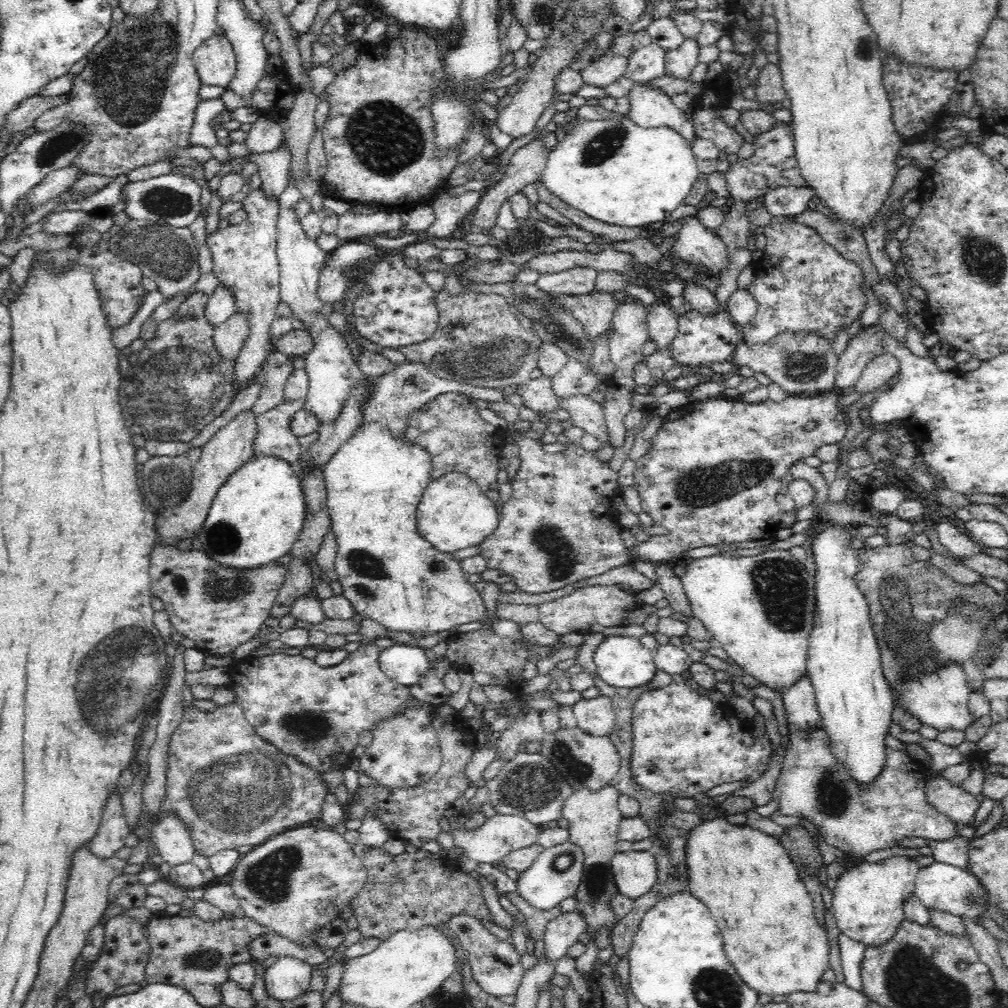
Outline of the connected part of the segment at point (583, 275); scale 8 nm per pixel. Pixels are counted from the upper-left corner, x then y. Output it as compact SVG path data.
M574 267L562 272L541 274L536 285L549 294L583 296L596 290L597 272L598 270L590 267Z

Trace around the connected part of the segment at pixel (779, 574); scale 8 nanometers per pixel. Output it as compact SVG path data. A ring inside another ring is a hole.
M768 550L763 551L762 554L756 554L756 556L742 556L742 557L726 557L726 554L722 552L717 556L710 558L697 559L685 568L683 576L680 577L682 585L684 585L684 592L688 595L692 612L703 623L704 627L712 635L715 640L715 645L718 645L726 651L727 656L734 660L738 666L742 667L745 674L750 674L752 678L756 678L762 686L770 688L770 690L782 690L783 693L794 686L804 674L807 674L807 660L808 660L808 648L810 643L810 636L815 626L815 581L812 576L811 570L808 570L802 562L799 562L790 554L788 550Z

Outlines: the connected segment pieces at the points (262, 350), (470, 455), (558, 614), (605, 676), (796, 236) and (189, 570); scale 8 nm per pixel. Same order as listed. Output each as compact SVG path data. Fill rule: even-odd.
M251 189L242 200L242 208L248 216L240 224L219 228L207 236L207 247L213 258L214 276L219 284L228 288L236 299L235 312L247 316L248 334L233 364L233 386L243 388L262 368L272 351L270 326L276 318L276 307L281 302L280 271L277 260L277 212L279 198L270 200L262 189Z
M448 392L424 403L407 416L405 436L430 453L431 479L446 473L464 473L473 478L485 493L497 488L496 476L501 470L498 460L506 444L506 435L501 428L480 417L478 407L469 401L470 398L464 393Z
M592 585L580 587L568 593L566 596L544 601L538 605L539 621L544 627L556 634L570 634L570 632L588 632L592 624L600 626L620 626L622 620L640 608L640 602L636 596L620 590L615 585Z
M607 636L597 646L593 654L596 674L606 684L614 688L635 688L647 684L654 678L657 668L654 661L654 650L640 644L640 638L632 636Z
M773 216L763 227L766 246L759 263L754 270L754 278L747 286L748 293L757 303L757 313L748 324L739 327L739 333L747 346L752 344L768 344L770 340L782 332L810 335L812 332L834 342L838 330L848 328L854 320L858 320L866 308L866 294L862 292L860 283L863 280L860 267L856 262L846 260L828 241L818 234L815 228L790 219L789 216Z
M157 542L154 545L152 550L152 554L150 554L150 569L149 576L151 579L151 594L154 596L158 596L158 598L162 598L162 602L164 602L164 608L166 608L166 612L170 614L170 622L172 622L172 628L176 630L176 632L180 632L180 634L184 634L185 638L192 639L196 645L195 648L200 651L204 651L209 657L215 657L216 655L227 656L231 655L231 653L236 650L236 648L244 645L248 640L251 640L259 631L270 617L271 608L275 598L282 588L285 582L286 568L282 566L282 564L278 564L278 562L268 562L268 564L264 564L264 566L260 566L260 568L246 569L244 571L234 570L232 568L227 568L227 566L222 566L216 560L213 560L208 553L203 552L203 550L180 550L176 545L165 545Z

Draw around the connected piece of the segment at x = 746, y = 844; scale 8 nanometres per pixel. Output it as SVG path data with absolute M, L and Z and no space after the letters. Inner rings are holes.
M726 816L704 820L688 834L686 866L689 891L716 916L723 936L725 955L738 970L742 981L758 995L788 996L816 993L822 975L830 967L830 945L825 928L814 915L812 898L797 874L796 865L788 858L783 844L773 836L745 824L728 823Z

